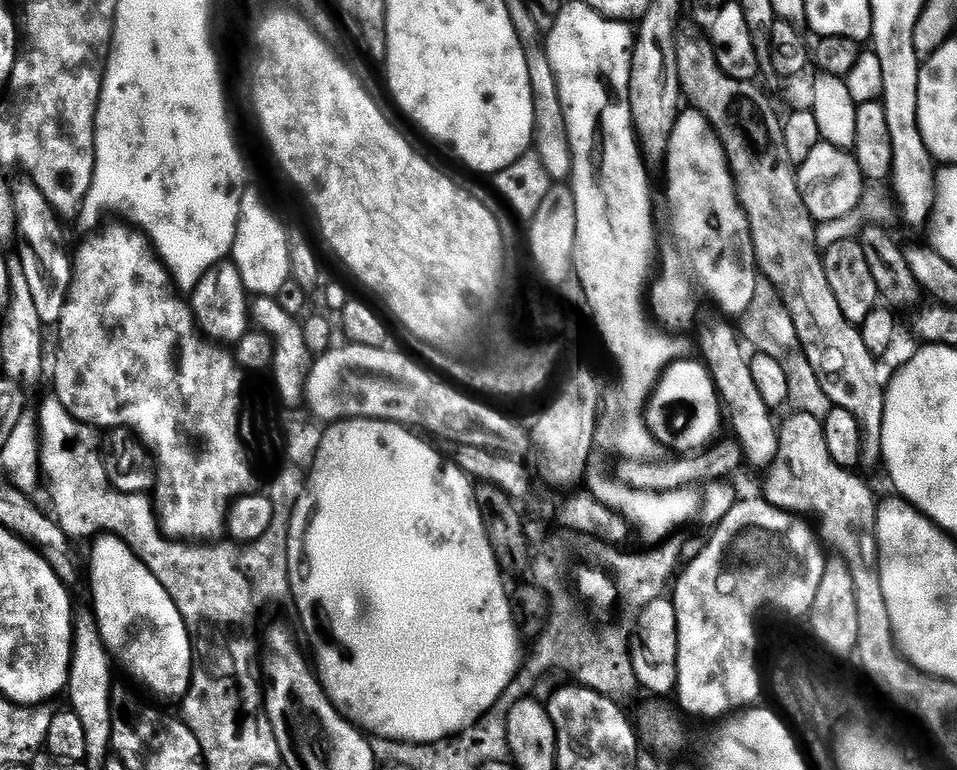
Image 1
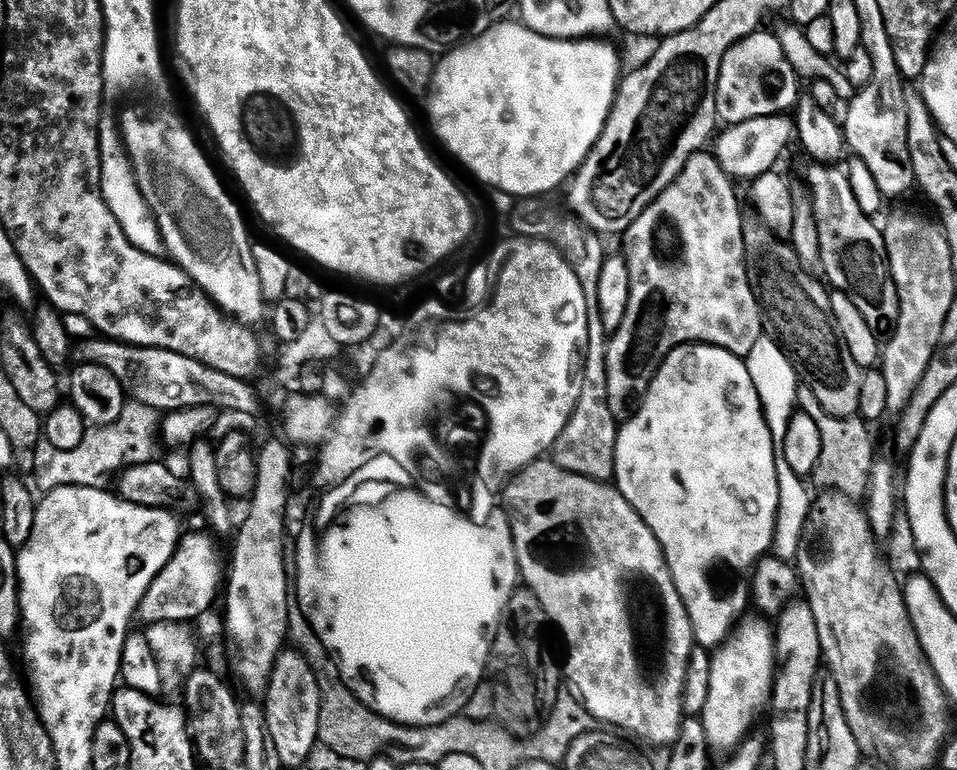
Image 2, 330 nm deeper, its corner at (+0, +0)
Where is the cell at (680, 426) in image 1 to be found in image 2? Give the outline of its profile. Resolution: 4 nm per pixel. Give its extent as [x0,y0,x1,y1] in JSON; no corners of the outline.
[614,342,778,650]

